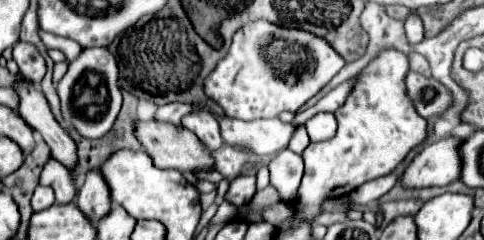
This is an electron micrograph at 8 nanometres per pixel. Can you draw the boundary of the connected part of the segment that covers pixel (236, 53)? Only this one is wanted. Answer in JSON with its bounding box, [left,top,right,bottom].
[204,20,340,118]

